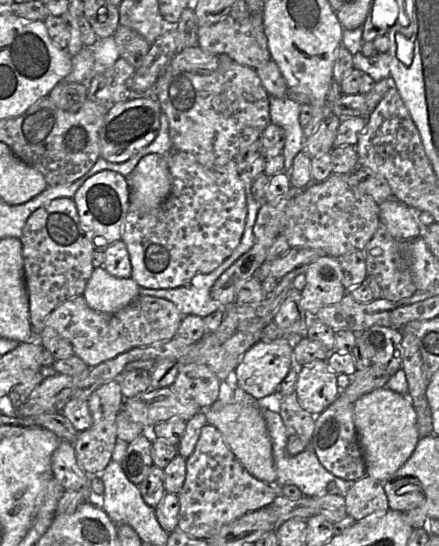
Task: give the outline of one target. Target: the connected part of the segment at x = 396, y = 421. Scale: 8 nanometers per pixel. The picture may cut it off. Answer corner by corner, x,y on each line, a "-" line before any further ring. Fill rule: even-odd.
385,387
360,397
353,404
353,422
365,461
366,475
380,482
386,481
409,459
420,439
417,430
417,414
410,396
408,394
403,396

